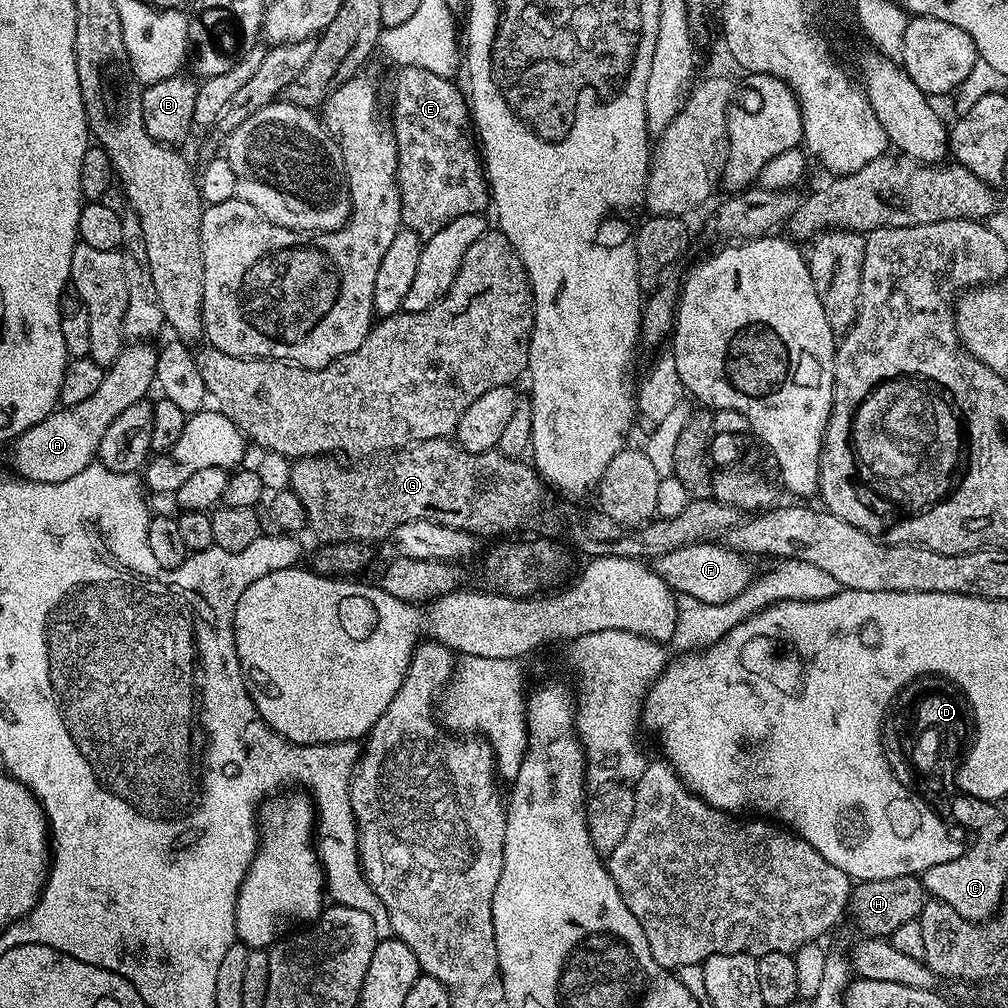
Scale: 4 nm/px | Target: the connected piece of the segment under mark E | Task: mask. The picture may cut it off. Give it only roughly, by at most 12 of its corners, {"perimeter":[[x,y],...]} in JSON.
{"perimeter":[[456,80],[392,84],[400,219],[427,238],[487,213]]}

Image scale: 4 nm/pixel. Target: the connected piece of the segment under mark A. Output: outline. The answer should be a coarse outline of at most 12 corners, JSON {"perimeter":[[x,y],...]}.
{"perimeter":[[124,351],[86,402],[11,441],[11,471],[47,484],[93,463],[102,434],[153,380]]}

